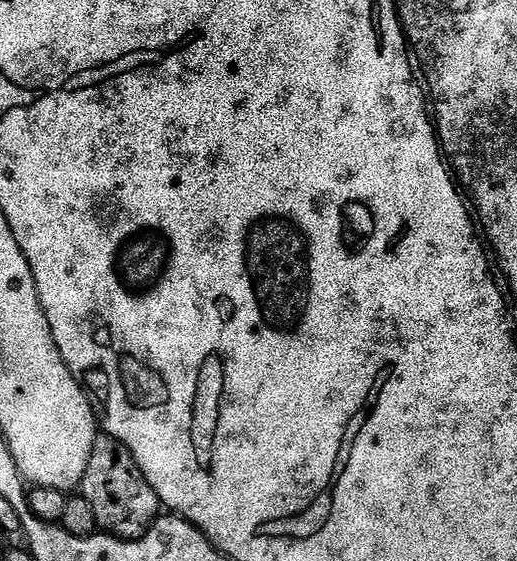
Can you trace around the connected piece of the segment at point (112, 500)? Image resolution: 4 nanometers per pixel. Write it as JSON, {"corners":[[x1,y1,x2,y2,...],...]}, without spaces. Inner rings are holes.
{"corners":[[96,437,81,483,81,496,89,500,93,516,97,516,98,529,104,534,122,538,124,542,140,538,161,514,157,492,153,492,131,453,115,438]]}

